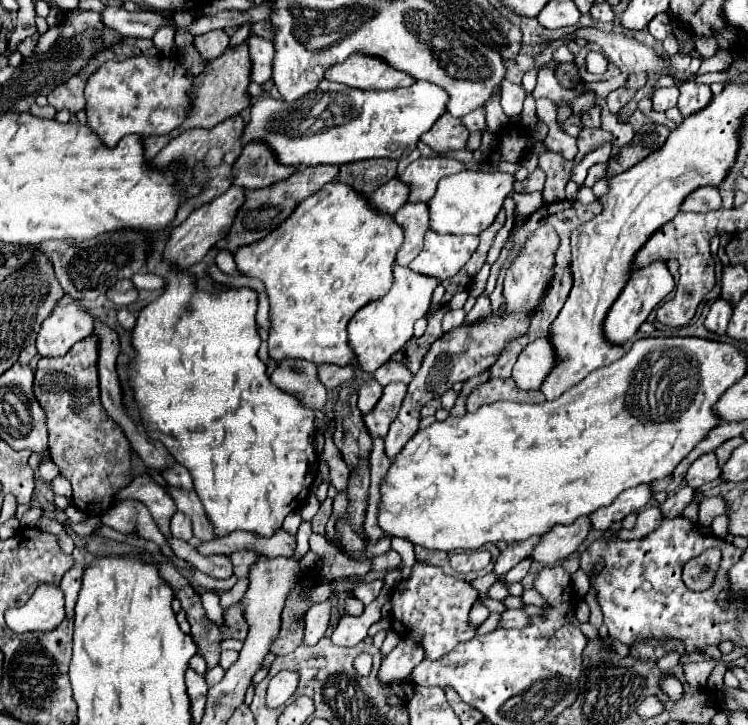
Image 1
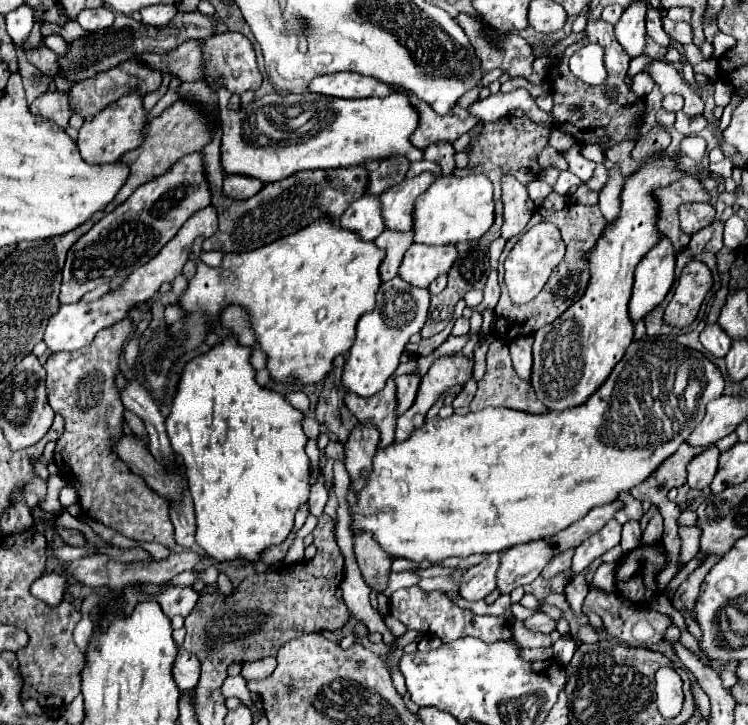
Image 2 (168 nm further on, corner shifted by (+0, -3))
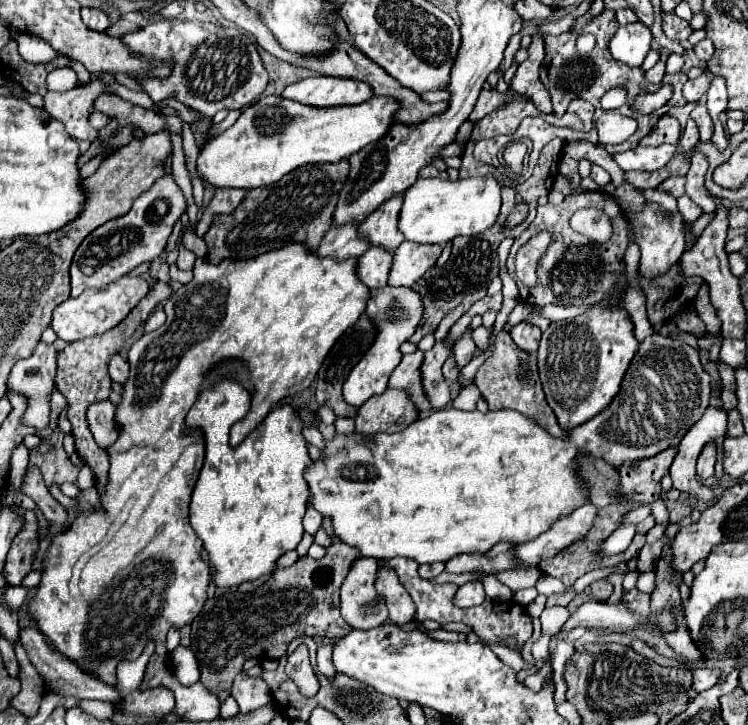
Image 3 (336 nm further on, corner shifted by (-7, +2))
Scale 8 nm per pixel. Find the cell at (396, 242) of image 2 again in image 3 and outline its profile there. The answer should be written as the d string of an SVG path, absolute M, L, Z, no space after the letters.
M369 247L365 255L361 255L357 261L357 277L369 289L385 287L389 269L391 269L391 259L393 259L393 253L381 247Z

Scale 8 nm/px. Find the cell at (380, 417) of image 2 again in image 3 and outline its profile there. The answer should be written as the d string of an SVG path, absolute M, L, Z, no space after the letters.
M419 349L415 353L403 355L401 363L391 373L389 387L407 389L411 393L413 403L429 405L429 409L431 409L431 403L429 403L429 399L425 399L425 391L421 387L421 359L423 359L423 353Z

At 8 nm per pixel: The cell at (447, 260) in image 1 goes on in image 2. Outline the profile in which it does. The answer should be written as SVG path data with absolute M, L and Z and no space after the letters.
M412 244L402 260L398 276L412 286L428 288L438 276L450 272L456 256L456 246Z

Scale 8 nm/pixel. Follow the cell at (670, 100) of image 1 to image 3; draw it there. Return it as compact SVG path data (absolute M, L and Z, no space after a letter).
M703 73L703 75L699 75L697 79L691 79L691 81L685 83L685 87L683 87L683 97L685 97L687 101L693 101L693 103L695 103L695 101L699 101L701 95L707 93L709 85L711 85L711 79L709 79L707 73Z

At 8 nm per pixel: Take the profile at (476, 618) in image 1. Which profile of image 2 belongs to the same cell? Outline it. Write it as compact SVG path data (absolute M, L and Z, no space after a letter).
M502 552L490 554L484 562L478 566L472 566L462 580L460 586L460 596L466 598L468 602L476 602L486 598L492 590L496 590L496 572L498 572L498 560Z

